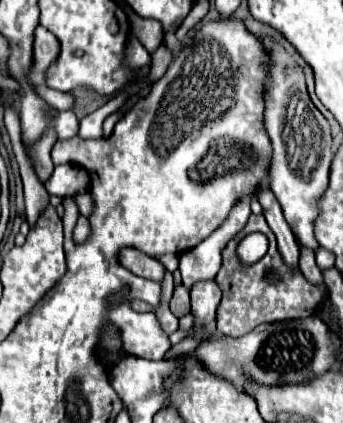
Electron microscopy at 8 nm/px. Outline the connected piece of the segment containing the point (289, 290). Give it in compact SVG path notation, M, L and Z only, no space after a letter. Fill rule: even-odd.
M251 215L247 225L225 245L223 263L221 263L221 269L215 279L217 279L219 289L223 291L223 299L221 299L219 315L217 315L219 331L225 335L231 335L231 337L241 337L241 335L253 331L261 323L309 317L315 313L315 309L321 301L321 291L323 291L321 287L313 287L311 283L307 283L301 273L297 273L297 271L293 273L289 267L285 267L285 263L281 261L281 255L277 251L275 235L269 229L263 215ZM255 231L261 231L269 239L269 251L261 261L253 263L251 267L243 267L235 255L235 247L245 235L255 233ZM267 275L275 275L277 281L271 283L267 279Z

